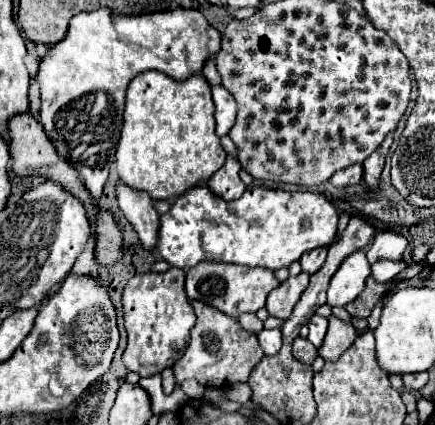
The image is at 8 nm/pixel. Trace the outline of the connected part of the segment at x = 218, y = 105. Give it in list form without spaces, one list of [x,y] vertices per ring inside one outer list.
[[[215,85],[213,89],[213,101],[215,101],[215,119],[217,119],[217,135],[223,137],[231,131],[231,127],[235,125],[235,113],[237,113],[237,107],[235,107],[235,99],[233,95],[221,87],[221,85]]]

